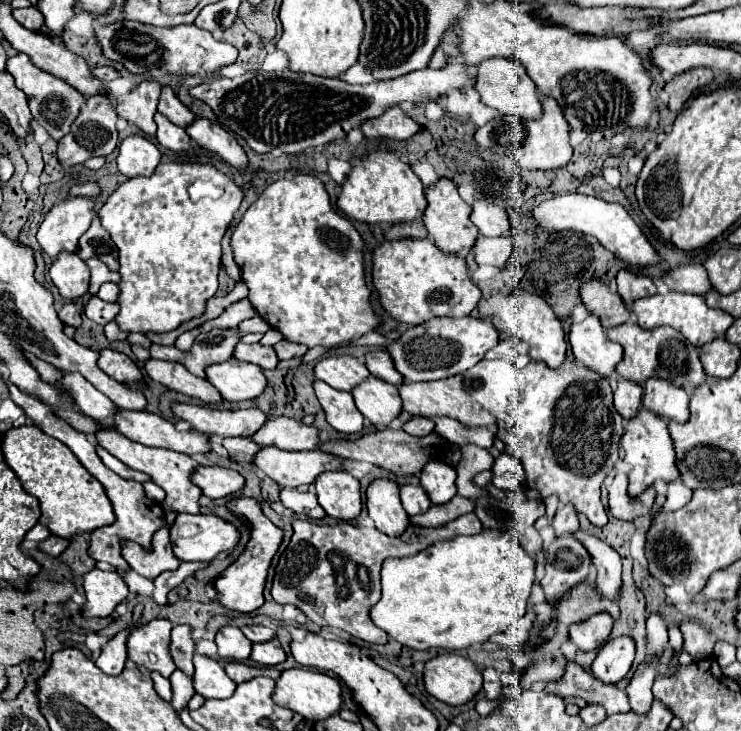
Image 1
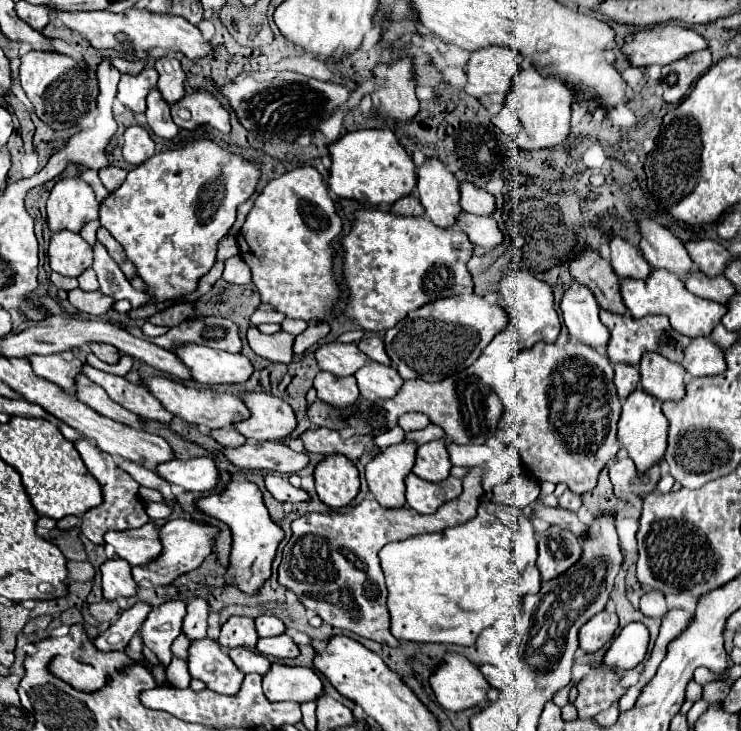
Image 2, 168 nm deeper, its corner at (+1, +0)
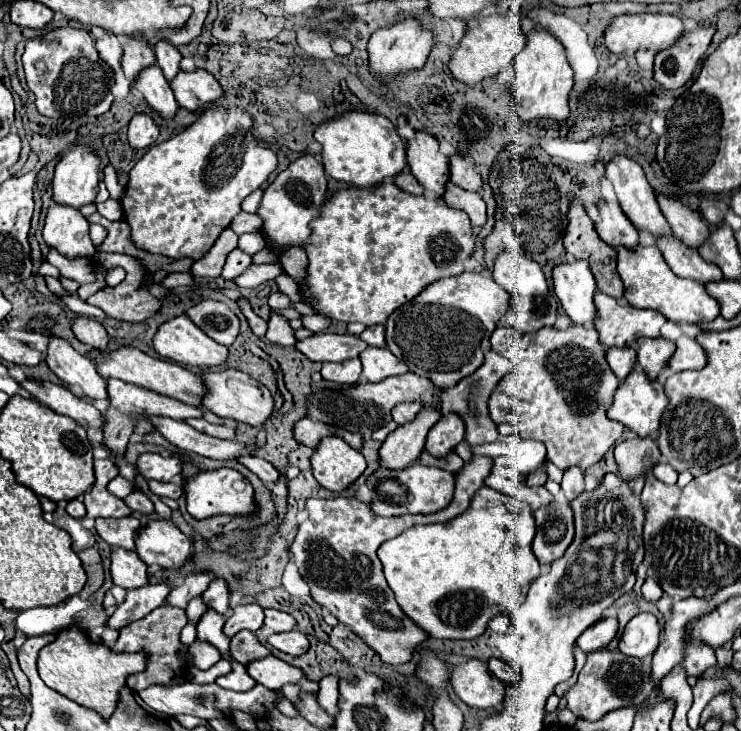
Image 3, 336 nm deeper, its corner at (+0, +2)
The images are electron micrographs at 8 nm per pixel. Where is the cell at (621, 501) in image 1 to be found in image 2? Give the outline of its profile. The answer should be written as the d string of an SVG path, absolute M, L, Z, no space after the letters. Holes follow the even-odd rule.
M629 456L615 460L609 466L609 474L611 474L611 482L615 486L617 498L625 498L627 494L645 496L645 494L655 490L659 476L661 476L659 464L655 464L651 470L645 470L643 474L639 474L639 470L635 470L635 464L631 462Z

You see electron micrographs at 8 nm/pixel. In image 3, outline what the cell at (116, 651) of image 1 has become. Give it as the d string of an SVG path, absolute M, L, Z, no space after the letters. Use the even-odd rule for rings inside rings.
M146 584L136 590L128 590L124 604L116 608L116 612L108 618L108 626L112 630L122 630L134 620L150 614L152 610L160 608L166 602L170 588L166 584Z

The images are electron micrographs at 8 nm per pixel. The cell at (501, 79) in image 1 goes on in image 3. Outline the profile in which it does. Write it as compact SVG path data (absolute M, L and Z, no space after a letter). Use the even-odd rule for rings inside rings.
M496 14L496 16L486 16L484 20L478 20L472 24L472 28L466 30L464 40L460 42L458 50L452 56L450 70L456 80L474 86L482 82L484 78L496 76L500 70L508 68L514 56L526 46L526 36L520 28L520 20L514 14Z

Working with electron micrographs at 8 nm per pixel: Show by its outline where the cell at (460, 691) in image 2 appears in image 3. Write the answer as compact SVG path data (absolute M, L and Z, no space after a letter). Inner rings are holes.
M474 658L452 668L450 684L456 696L470 708L496 708L506 694L504 684L492 676L486 662Z

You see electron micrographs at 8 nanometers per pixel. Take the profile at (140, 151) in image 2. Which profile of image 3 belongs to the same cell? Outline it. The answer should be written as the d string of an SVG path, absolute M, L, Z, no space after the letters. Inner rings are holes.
M136 114L128 126L128 142L136 150L150 148L158 138L158 126L146 114Z

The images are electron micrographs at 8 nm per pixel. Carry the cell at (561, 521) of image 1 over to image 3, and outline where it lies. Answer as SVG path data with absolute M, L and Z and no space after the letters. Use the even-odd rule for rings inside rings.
M570 468L568 472L564 472L564 478L562 478L560 486L562 486L564 496L568 500L574 500L584 492L584 474L578 468Z

